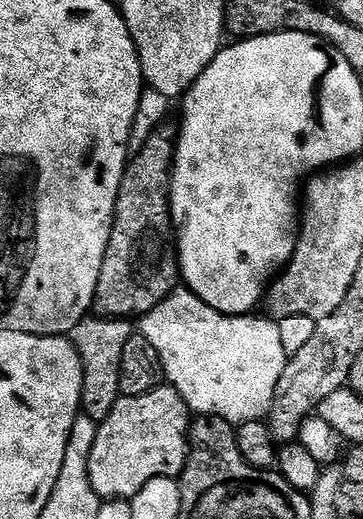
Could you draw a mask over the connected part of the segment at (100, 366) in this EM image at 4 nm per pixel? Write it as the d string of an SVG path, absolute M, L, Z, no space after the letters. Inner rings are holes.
M85 316L70 335L82 364L82 396L80 409L83 417L102 423L114 408L114 404L122 397L120 393L120 369L122 368L122 352L132 339L134 326L131 321L107 316Z

